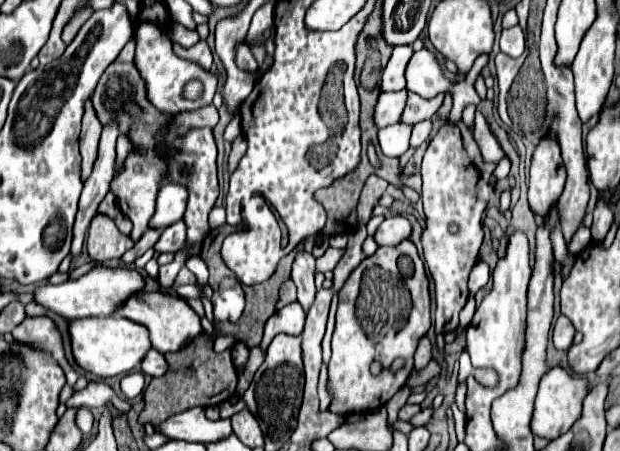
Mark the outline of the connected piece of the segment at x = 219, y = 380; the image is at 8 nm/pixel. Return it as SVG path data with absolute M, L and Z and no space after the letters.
M201 334L199 338L189 342L187 348L175 354L165 354L165 358L169 360L167 374L163 378L153 378L145 390L145 408L139 414L141 426L151 424L157 430L157 424L165 422L177 412L189 410L193 406L219 406L233 396L237 386L237 372L233 366L231 349L215 354L213 342L207 334Z

